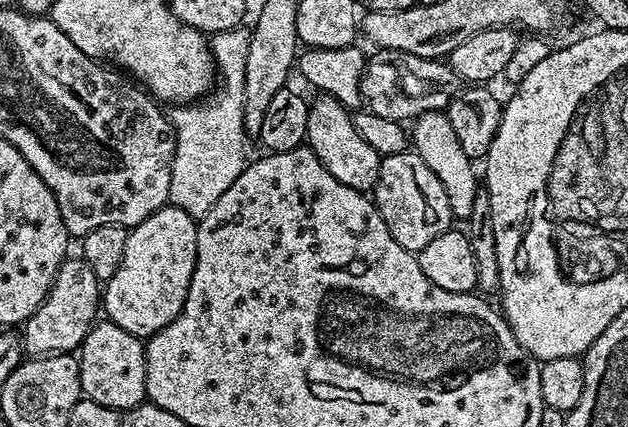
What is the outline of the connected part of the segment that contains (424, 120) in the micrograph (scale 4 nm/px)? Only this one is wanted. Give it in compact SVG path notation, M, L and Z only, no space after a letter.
M442 111L415 116L412 121L412 149L420 155L420 159L424 159L424 163L428 163L432 175L436 175L436 179L440 179L440 184L444 186L451 218L468 219L472 215L472 203L476 203L476 195L480 191L480 173L474 170L475 162L464 151L464 147L460 147L460 139L456 139L456 131L452 131L449 116Z

